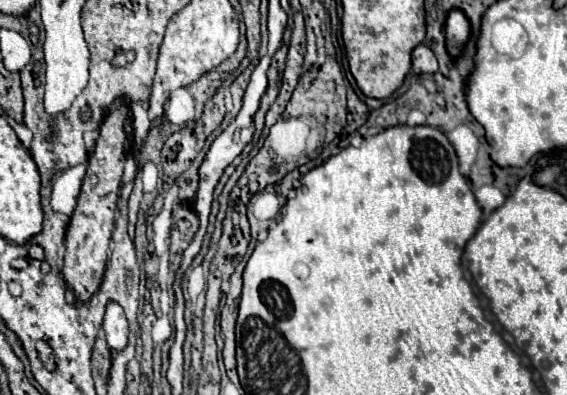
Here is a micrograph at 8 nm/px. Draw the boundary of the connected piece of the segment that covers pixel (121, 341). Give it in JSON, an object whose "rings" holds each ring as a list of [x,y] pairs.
{"rings":[[[108,303],[106,315],[104,315],[104,331],[110,351],[124,351],[128,345],[128,321],[124,317],[124,311],[118,303]]]}

